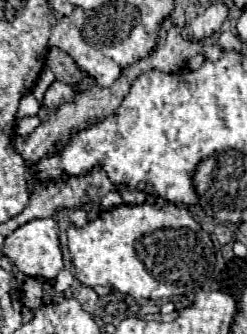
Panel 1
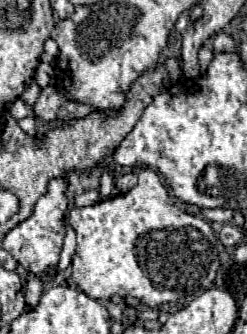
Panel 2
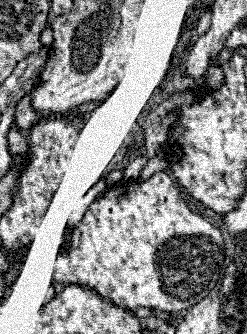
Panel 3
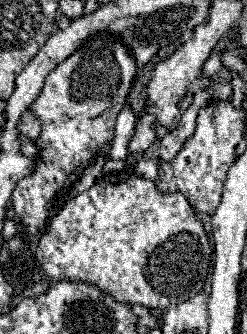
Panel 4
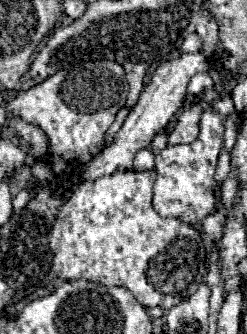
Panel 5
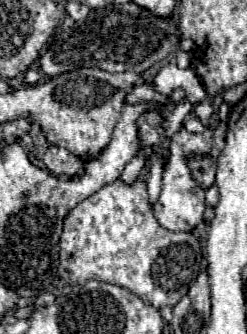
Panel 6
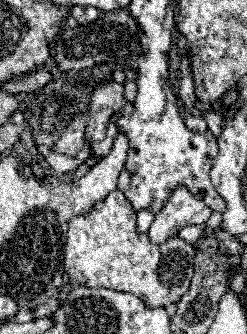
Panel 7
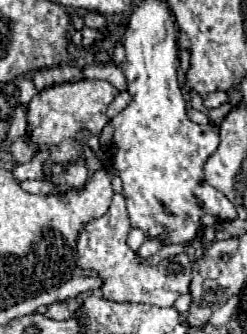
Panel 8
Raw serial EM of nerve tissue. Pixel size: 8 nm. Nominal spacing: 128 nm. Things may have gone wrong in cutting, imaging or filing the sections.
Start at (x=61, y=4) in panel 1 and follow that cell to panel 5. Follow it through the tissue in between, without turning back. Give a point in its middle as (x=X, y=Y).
(x=75, y=9)

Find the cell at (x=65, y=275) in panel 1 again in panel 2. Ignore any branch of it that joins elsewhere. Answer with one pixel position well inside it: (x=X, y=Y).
(x=69, y=249)

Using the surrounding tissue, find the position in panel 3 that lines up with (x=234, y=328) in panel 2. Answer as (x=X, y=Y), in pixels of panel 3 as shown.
(x=238, y=330)

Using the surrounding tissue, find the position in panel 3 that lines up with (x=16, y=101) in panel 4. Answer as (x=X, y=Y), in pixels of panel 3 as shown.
(x=5, y=96)

